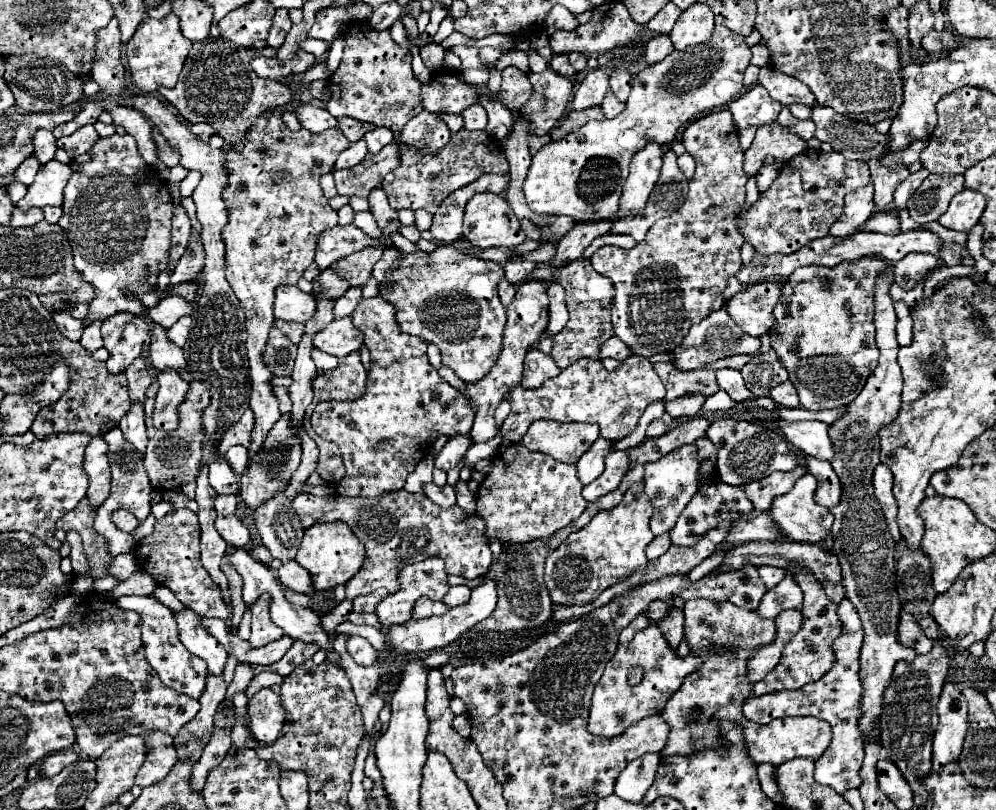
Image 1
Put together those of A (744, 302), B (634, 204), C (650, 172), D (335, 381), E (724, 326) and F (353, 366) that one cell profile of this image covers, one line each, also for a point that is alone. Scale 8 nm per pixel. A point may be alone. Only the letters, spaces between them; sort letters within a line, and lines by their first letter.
A
B C
D F
E

